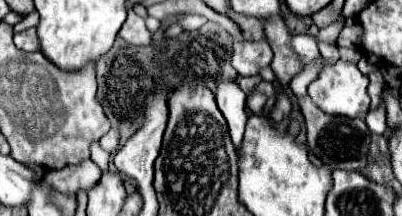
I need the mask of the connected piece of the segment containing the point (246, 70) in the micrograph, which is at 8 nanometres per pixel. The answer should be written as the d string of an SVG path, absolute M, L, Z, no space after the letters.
M235 41L231 65L239 75L257 75L259 69L271 65L273 51L267 41Z

